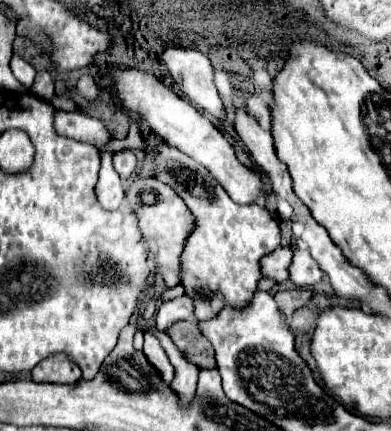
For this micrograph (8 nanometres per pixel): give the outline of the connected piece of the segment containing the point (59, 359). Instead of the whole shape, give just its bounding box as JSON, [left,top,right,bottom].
[31,355,81,383]

